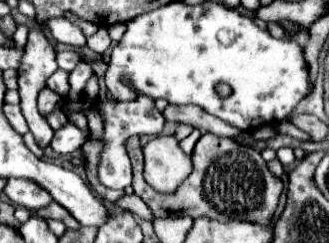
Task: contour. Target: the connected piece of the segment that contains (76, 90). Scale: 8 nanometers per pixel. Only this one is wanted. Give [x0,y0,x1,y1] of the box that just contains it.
[65,64,93,100]

